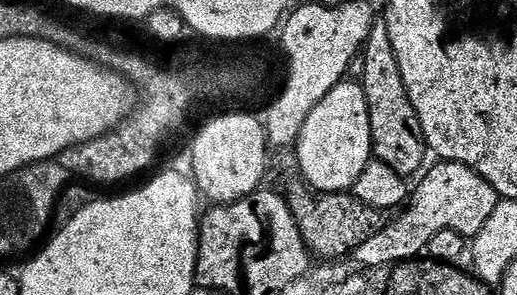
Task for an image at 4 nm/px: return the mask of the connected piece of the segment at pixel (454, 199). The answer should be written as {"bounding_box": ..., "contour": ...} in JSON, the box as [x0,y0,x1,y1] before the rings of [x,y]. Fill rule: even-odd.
{"bounding_box":[353,160,501,268],"contour":[[[439,160],[434,164],[436,166],[426,167],[416,186],[414,183],[402,207],[403,215],[400,218],[392,217],[386,228],[377,232],[377,236],[365,240],[361,248],[353,251],[353,259],[355,258],[356,264],[359,265],[356,267],[391,268],[398,263],[420,257],[426,251],[429,240],[437,236],[437,232],[452,230],[463,238],[471,240],[481,232],[481,228],[485,228],[489,216],[493,216],[493,208],[497,208],[501,200],[493,184],[489,184],[489,180],[482,178],[476,170],[460,162]]]}

